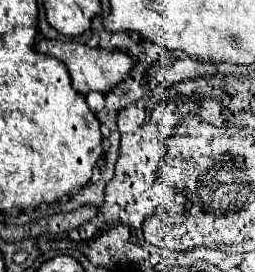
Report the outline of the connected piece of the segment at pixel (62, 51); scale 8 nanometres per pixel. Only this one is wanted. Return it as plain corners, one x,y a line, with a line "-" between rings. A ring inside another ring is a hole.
41,40
35,44
35,50
47,56
55,56
59,58
69,74
71,74
71,82
73,88
81,94
87,94
91,90
103,92
107,94
113,86
117,86
121,80
125,80
125,76
131,72
131,68
135,66
135,60
119,50
103,50
103,48
89,48
87,44
79,44
79,42
63,42
63,40

